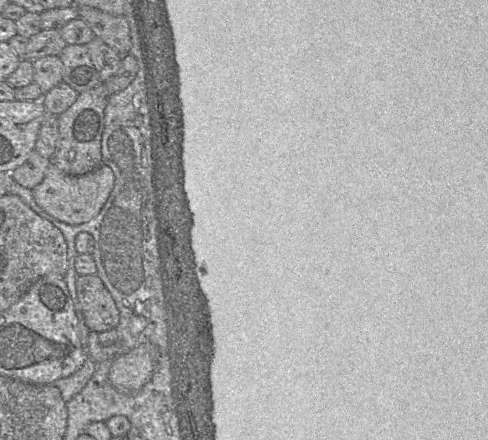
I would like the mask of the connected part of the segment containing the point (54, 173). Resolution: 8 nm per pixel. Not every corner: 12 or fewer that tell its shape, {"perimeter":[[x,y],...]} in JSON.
{"perimeter":[[50,164],[32,192],[70,226],[90,222],[113,189],[105,165],[73,176]]}

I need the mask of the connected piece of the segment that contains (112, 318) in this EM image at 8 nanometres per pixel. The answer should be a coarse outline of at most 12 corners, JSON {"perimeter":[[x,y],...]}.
{"perimeter":[[97,275],[78,276],[84,324],[115,330],[118,311]]}

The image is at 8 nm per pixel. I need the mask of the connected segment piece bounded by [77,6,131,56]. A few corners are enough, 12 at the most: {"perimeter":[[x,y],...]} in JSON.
{"perimeter":[[78,6],[78,18],[118,55],[129,53],[124,16]]}

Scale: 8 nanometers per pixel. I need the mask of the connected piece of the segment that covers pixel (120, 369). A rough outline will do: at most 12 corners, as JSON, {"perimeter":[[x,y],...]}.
{"perimeter":[[144,343],[112,359],[108,379],[135,394],[150,379],[158,350]]}

